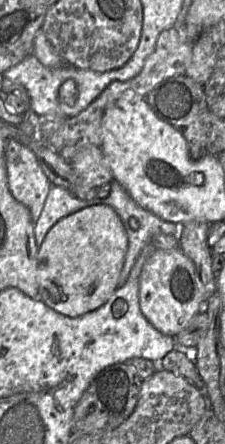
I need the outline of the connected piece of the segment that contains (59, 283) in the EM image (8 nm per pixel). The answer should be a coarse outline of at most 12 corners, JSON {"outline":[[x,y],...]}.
{"outline":[[105,203],[60,219],[37,251],[38,298],[102,306],[127,252]]}

